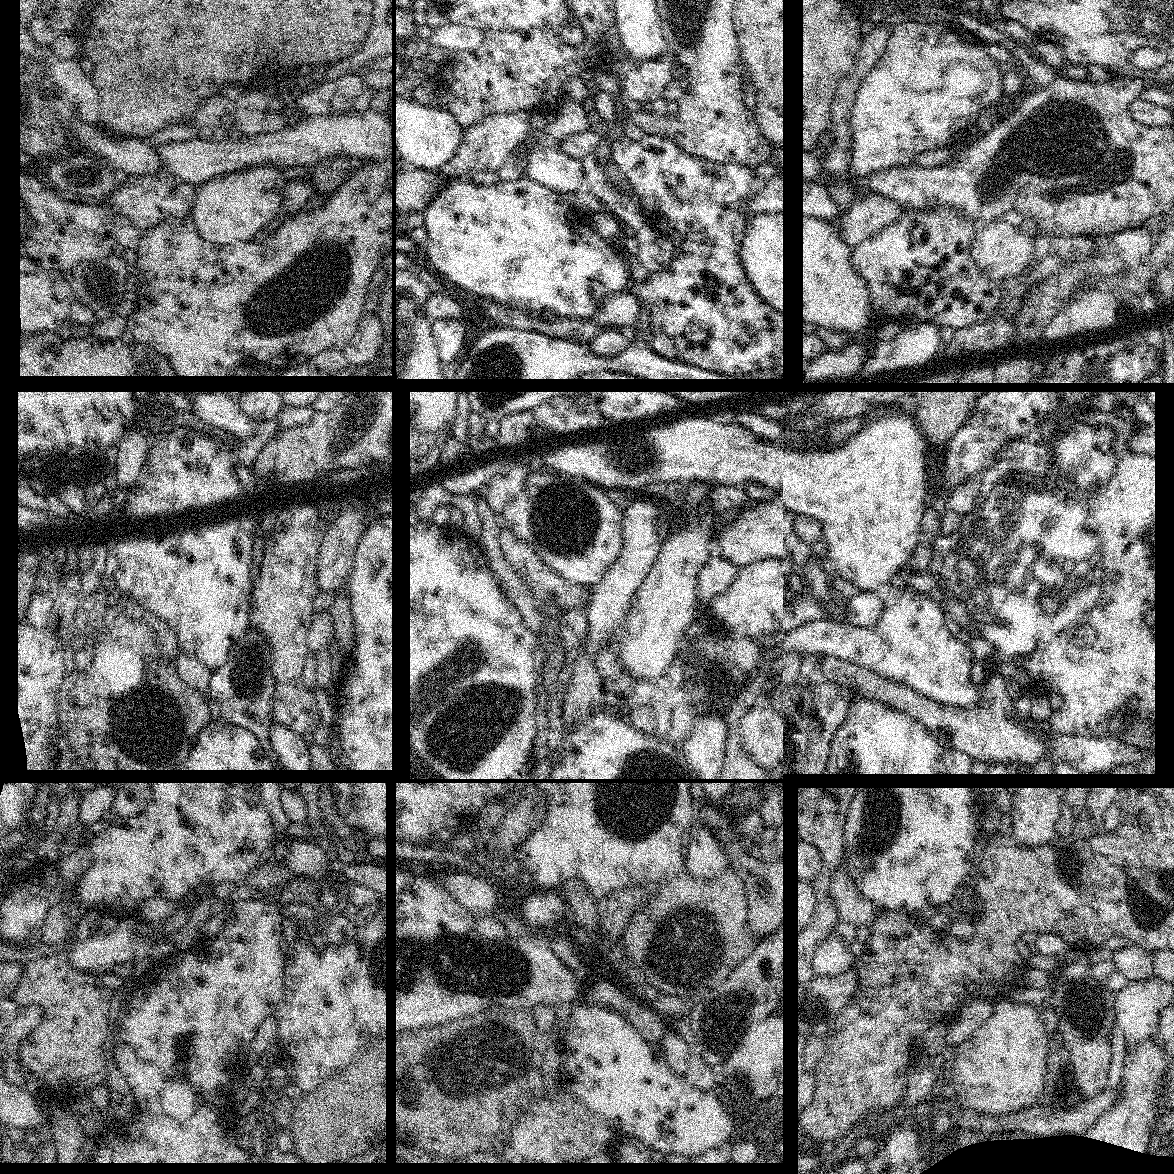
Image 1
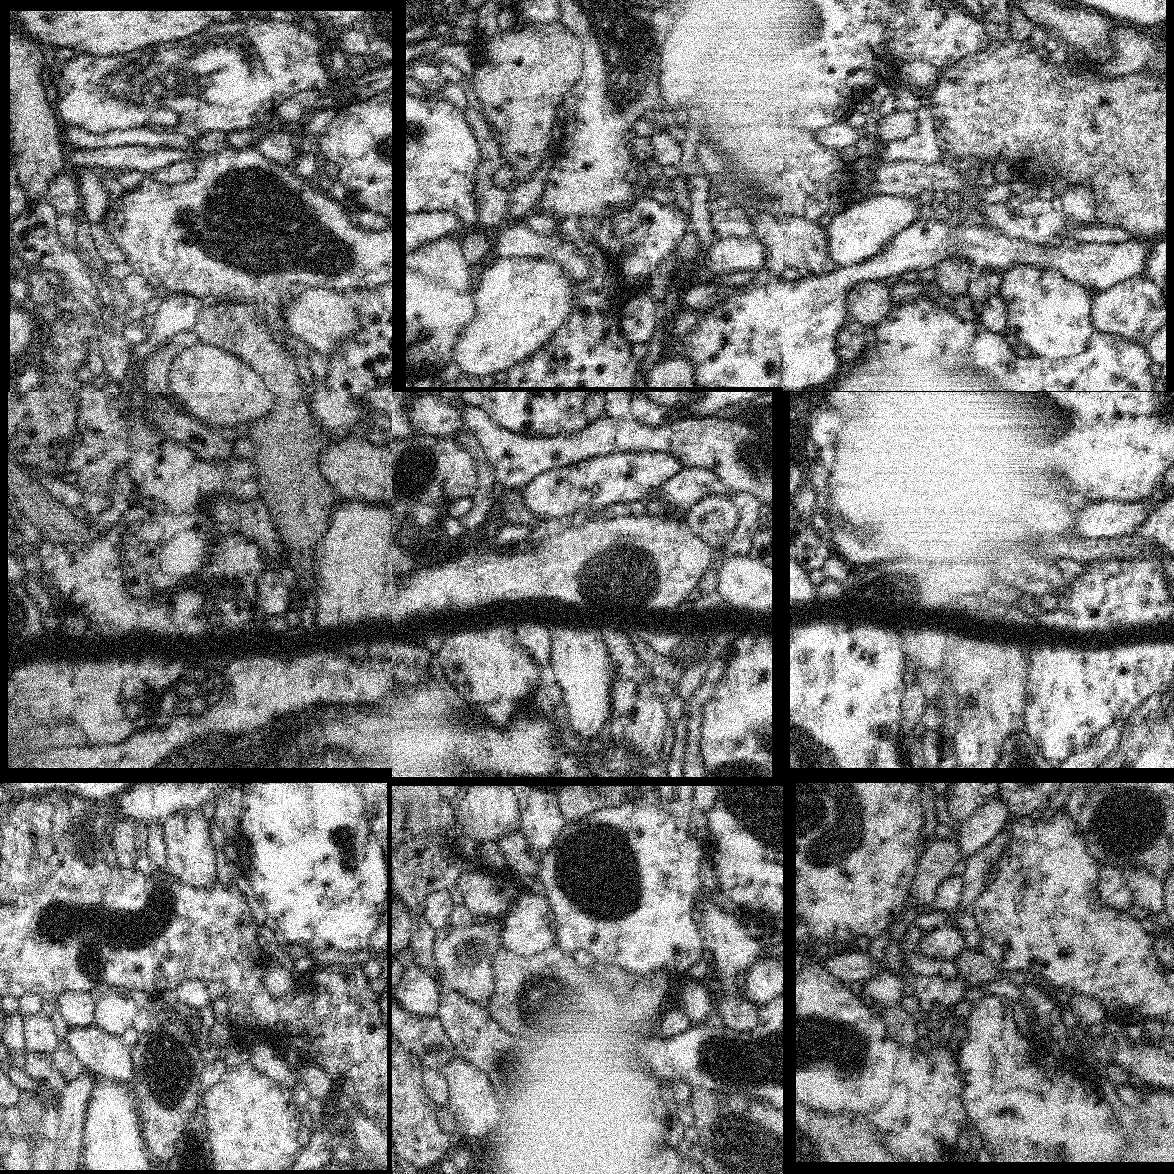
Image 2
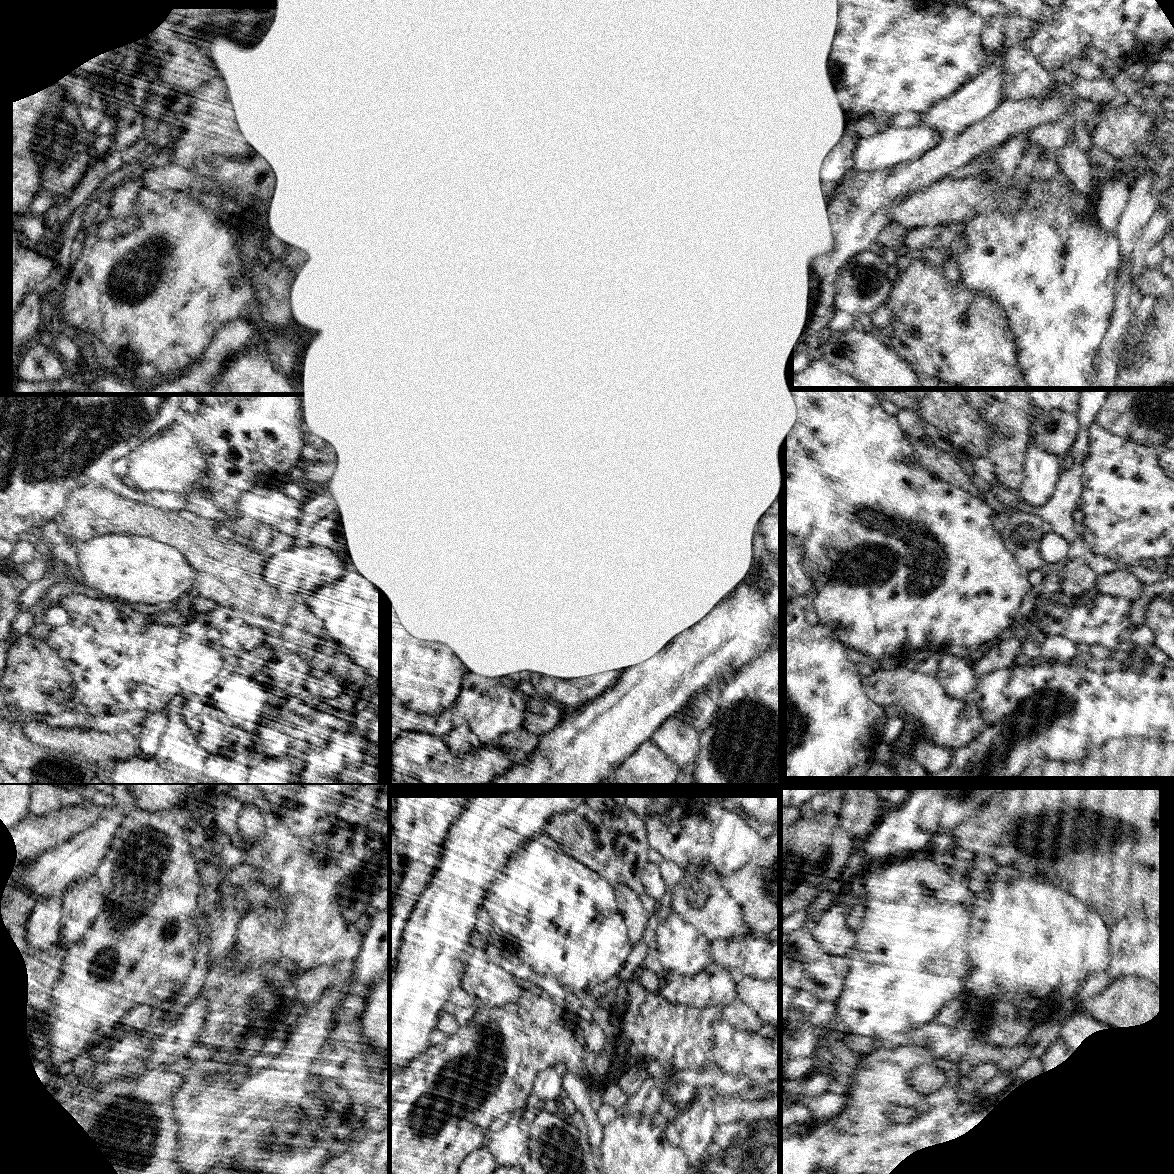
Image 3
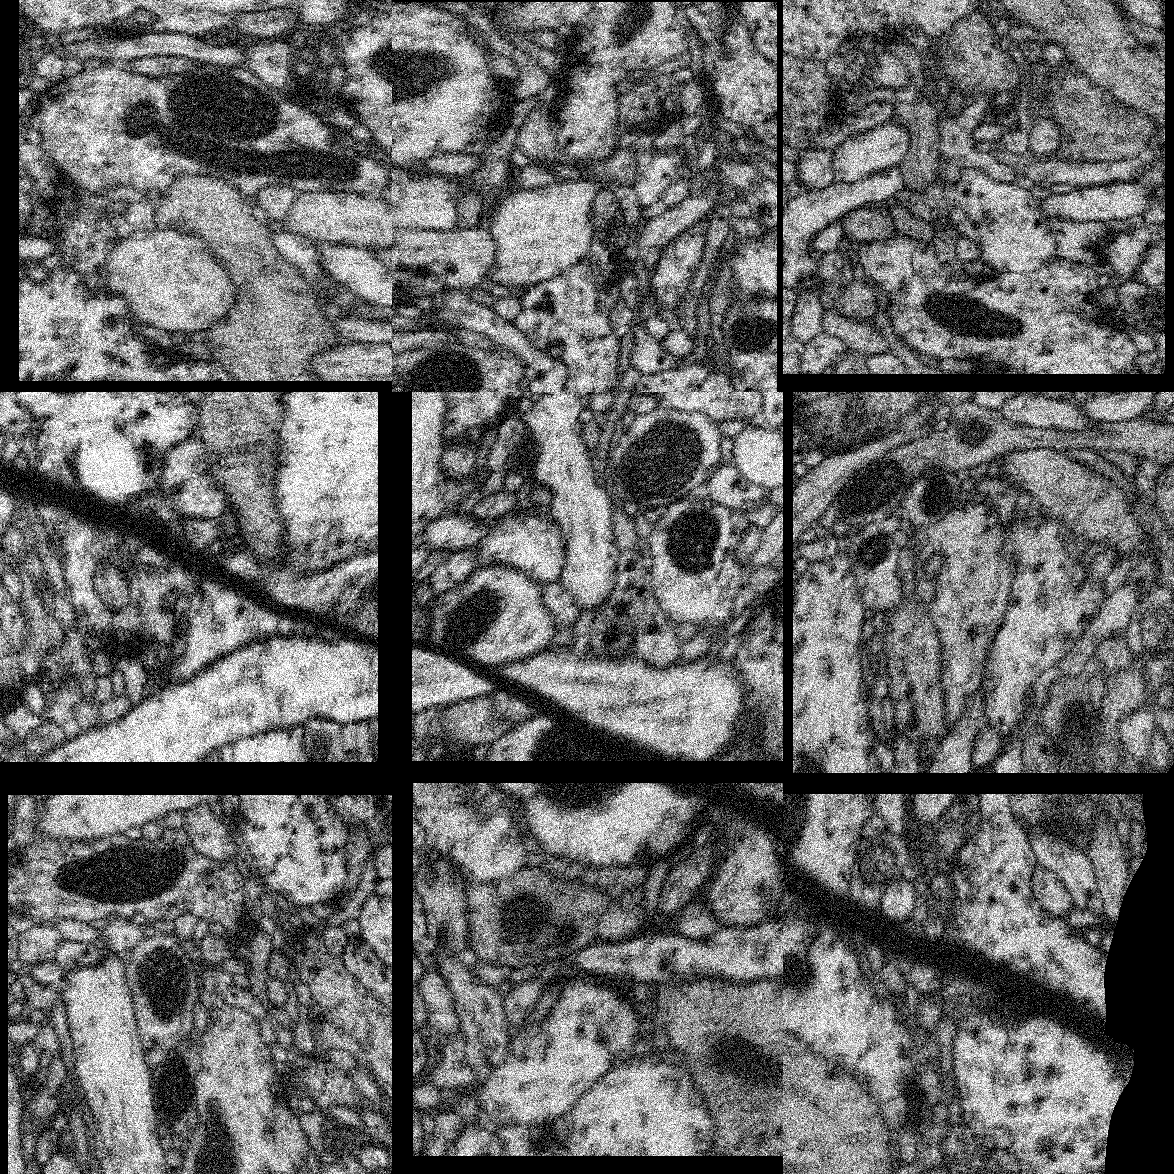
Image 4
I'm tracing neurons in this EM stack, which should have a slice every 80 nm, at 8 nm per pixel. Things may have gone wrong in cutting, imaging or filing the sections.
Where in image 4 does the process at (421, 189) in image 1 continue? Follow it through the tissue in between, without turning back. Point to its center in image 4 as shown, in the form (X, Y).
(864, 225)

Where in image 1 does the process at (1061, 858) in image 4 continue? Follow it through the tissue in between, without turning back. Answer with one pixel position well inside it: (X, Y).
(96, 801)

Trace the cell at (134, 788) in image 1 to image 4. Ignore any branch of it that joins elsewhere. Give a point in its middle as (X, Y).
(1048, 889)

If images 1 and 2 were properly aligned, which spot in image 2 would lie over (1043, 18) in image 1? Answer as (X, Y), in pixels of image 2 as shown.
(276, 86)

